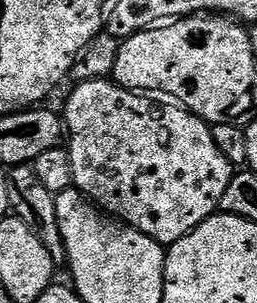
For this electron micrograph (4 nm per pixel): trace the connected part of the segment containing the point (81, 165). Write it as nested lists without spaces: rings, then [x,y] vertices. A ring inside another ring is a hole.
[[[100,76],[80,81],[76,85],[79,87],[68,96],[67,107],[61,110],[61,117],[65,123],[65,149],[73,160],[74,189],[87,195],[100,210],[118,218],[120,222],[126,222],[128,226],[145,232],[145,236],[157,240],[164,248],[172,246],[177,240],[181,240],[181,236],[185,236],[193,228],[197,228],[206,218],[210,218],[219,210],[219,201],[221,196],[225,196],[225,188],[229,188],[233,167],[229,160],[225,160],[225,156],[221,156],[217,144],[213,144],[211,126],[202,118],[197,117],[196,114],[191,113],[181,105],[168,104],[166,101],[156,100],[146,93],[127,90],[125,87],[116,84],[114,80],[107,79],[106,82],[105,78]]]

